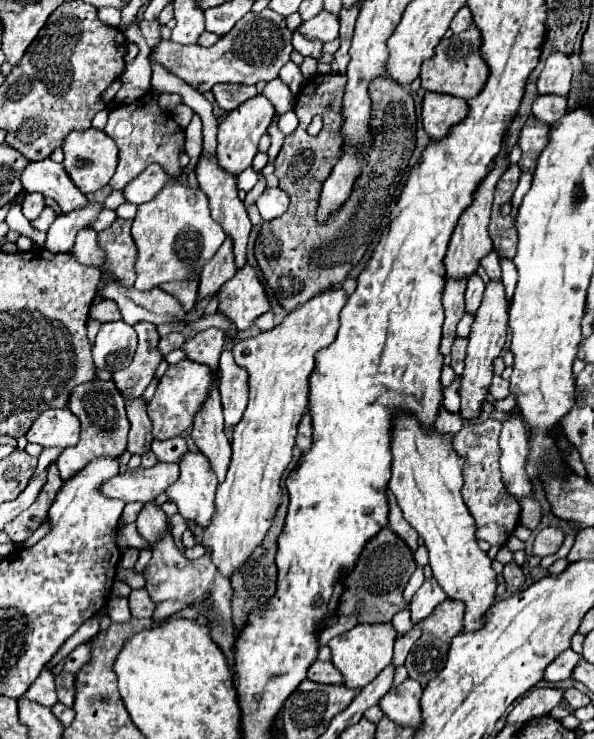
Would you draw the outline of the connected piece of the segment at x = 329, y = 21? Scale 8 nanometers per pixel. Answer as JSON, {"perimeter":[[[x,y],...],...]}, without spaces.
{"perimeter":[[[321,10],[315,18],[303,22],[299,26],[299,32],[307,38],[319,38],[323,42],[329,42],[339,36],[339,18],[327,10]]]}

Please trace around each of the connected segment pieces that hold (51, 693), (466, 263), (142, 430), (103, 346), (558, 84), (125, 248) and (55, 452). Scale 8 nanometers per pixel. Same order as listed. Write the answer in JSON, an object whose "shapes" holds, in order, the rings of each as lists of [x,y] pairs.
{"shapes":[[[[45,668],[43,674],[39,674],[39,678],[31,684],[31,690],[29,690],[25,696],[31,698],[31,700],[35,700],[35,702],[39,702],[39,704],[45,704],[45,706],[57,704],[53,674]]],[[[499,154],[497,156],[497,162],[495,162],[495,168],[479,184],[479,188],[475,192],[475,198],[473,198],[473,204],[459,218],[457,228],[455,228],[455,232],[451,236],[451,242],[449,242],[445,260],[443,260],[443,264],[445,264],[445,282],[449,282],[449,280],[469,280],[477,272],[477,266],[481,264],[481,258],[487,256],[493,250],[491,238],[489,238],[489,232],[487,232],[487,226],[489,226],[489,216],[491,216],[491,206],[493,206],[495,184],[499,180],[499,174],[503,174],[503,170],[507,166],[509,166],[509,160],[503,154]]],[[[139,398],[139,402],[135,402],[135,406],[127,406],[127,416],[131,422],[127,450],[131,454],[145,454],[151,448],[153,436],[151,436],[151,420],[147,418],[143,398]]],[[[123,320],[101,324],[93,346],[93,362],[103,370],[121,370],[127,362],[131,362],[135,346],[137,334]]],[[[551,54],[537,80],[537,90],[539,94],[567,96],[571,88],[571,76],[573,76],[571,60],[565,54]]],[[[117,218],[109,228],[99,232],[99,246],[107,252],[107,264],[115,280],[131,286],[137,278],[135,260],[137,246],[129,232],[129,220]]],[[[51,447],[44,449],[38,457],[38,466],[35,469],[33,476],[36,476],[37,474],[45,470],[49,466],[49,464],[55,462],[61,452],[62,449],[59,447]]]]}

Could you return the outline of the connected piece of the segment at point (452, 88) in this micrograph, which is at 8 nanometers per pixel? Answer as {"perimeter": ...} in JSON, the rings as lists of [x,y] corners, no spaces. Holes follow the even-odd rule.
{"perimeter":[[[473,26],[461,34],[453,34],[447,36],[439,42],[439,46],[435,48],[435,56],[429,58],[427,62],[423,62],[421,66],[421,86],[429,92],[447,92],[451,96],[469,100],[473,96],[477,96],[485,84],[485,80],[489,78],[489,68],[481,58],[481,34],[479,30]],[[449,86],[449,88],[443,88]]]}

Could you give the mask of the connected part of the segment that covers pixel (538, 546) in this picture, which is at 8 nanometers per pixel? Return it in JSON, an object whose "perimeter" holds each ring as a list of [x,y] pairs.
{"perimeter":[[[545,528],[535,538],[533,554],[541,556],[541,558],[555,554],[559,550],[559,546],[563,544],[563,540],[565,540],[565,532],[561,528]]]}

